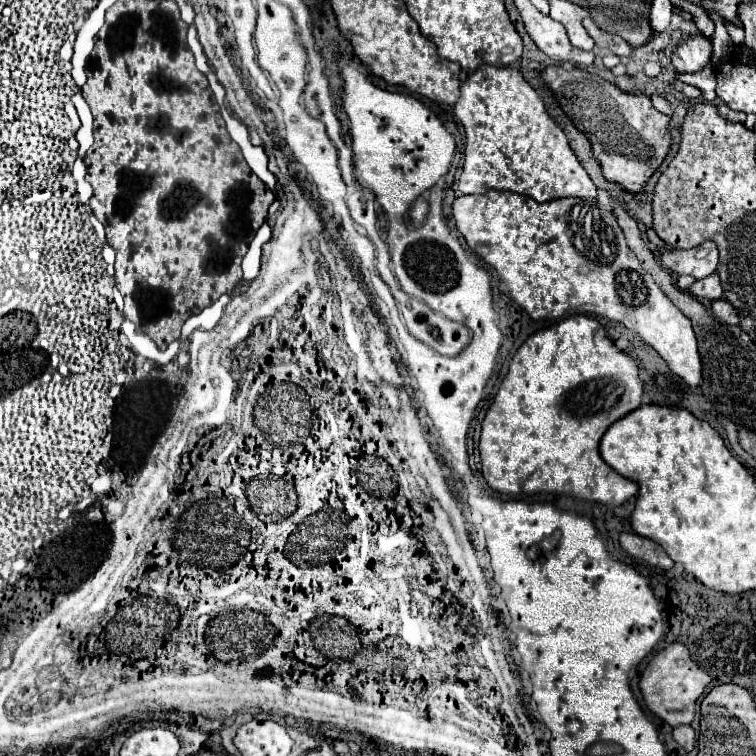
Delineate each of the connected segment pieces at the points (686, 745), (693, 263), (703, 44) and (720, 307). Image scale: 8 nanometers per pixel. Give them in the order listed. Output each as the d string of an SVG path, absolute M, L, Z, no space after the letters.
M679 725L673 729L673 739L685 749L685 751L691 751L693 745L695 745L695 733L690 725Z
M703 241L701 247L693 249L673 249L667 247L661 251L661 263L663 267L671 269L677 275L691 275L695 279L703 279L717 269L717 245L713 241Z
M703 35L689 37L687 41L681 41L673 53L671 53L671 63L677 71L681 73L693 73L701 71L709 59L711 59L711 43Z
M725 299L713 301L713 303L711 303L711 311L713 311L717 317L721 317L725 323L729 323L729 325L739 325L739 315L737 315L735 307L733 307L729 301L725 301Z

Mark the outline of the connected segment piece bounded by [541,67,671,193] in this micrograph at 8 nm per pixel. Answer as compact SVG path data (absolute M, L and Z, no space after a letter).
M547 67L541 77L553 89L555 97L565 113L573 119L577 129L589 137L593 155L601 163L605 179L631 193L643 191L645 183L671 149L669 117L653 107L649 95L619 91L603 77L583 69Z

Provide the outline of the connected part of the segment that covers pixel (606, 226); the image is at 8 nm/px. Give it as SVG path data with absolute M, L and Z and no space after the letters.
M489 191L483 195L457 197L453 201L453 219L467 245L479 257L483 257L485 263L497 269L515 303L519 303L531 315L531 319L559 319L563 315L589 313L619 321L627 329L635 331L647 345L651 345L667 361L669 369L689 387L697 387L701 383L701 357L691 321L675 305L671 305L669 297L661 291L653 277L641 269L641 263L629 249L611 209L579 197L537 203L531 197L513 191Z

